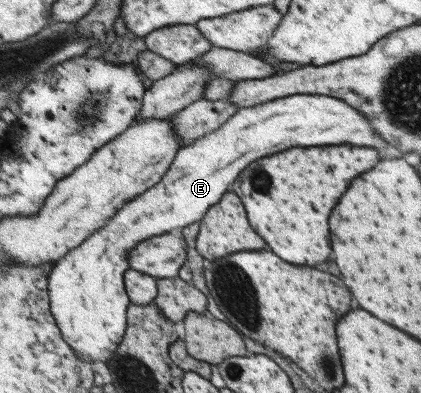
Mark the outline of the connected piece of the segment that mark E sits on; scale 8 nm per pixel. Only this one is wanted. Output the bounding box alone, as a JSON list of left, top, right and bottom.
[49,95,385,363]

